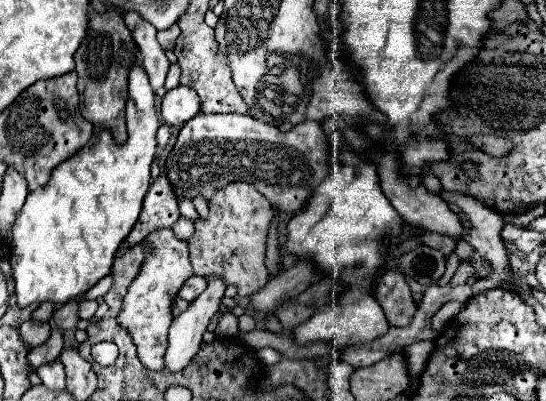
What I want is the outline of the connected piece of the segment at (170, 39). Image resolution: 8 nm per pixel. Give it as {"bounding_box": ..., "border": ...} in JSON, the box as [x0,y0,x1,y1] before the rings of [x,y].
{"bounding_box":[157,24,181,50],"border":[[[173,24],[169,30],[157,32],[157,40],[159,40],[161,48],[163,48],[163,50],[167,50],[167,48],[173,48],[173,44],[175,44],[175,40],[177,40],[179,32],[181,32],[181,30],[179,30],[179,26],[177,26],[177,24]]]}

